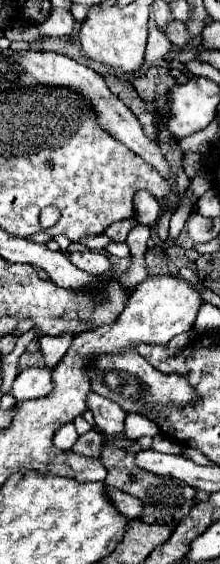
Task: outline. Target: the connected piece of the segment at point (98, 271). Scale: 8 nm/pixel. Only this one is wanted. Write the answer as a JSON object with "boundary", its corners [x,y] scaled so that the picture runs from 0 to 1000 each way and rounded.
{"boundary":[[[386,441],[368,449],[323,449],[314,459],[341,473],[359,473],[368,480],[395,480],[414,488],[468,488],[468,484],[505,480],[505,466],[495,466],[486,452],[459,452],[450,445]]]}

